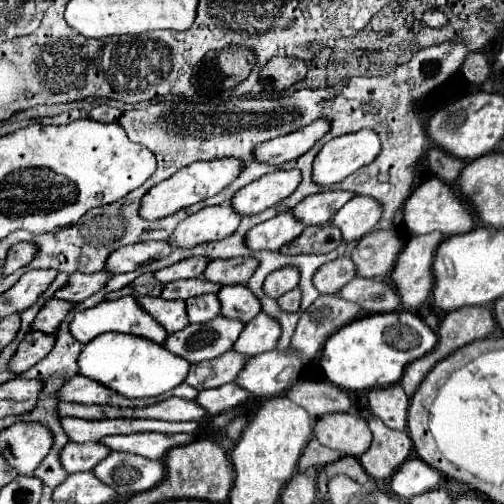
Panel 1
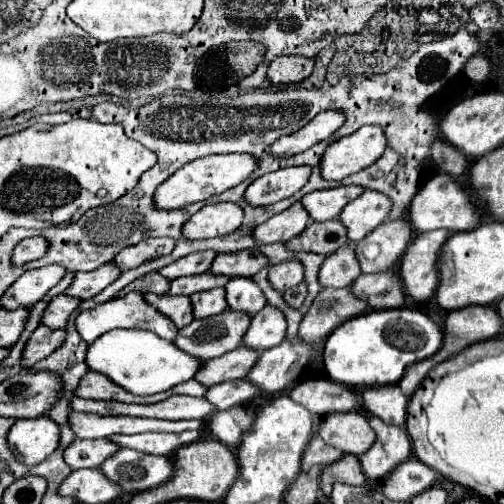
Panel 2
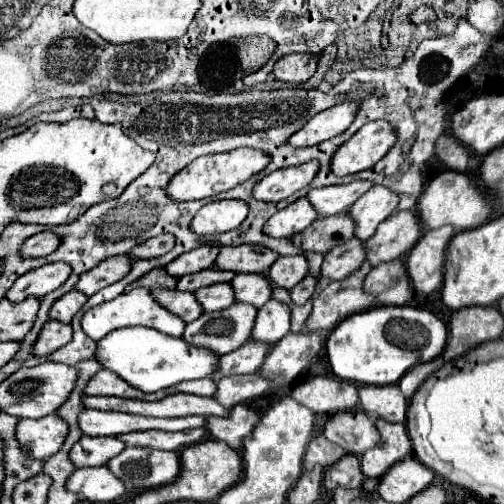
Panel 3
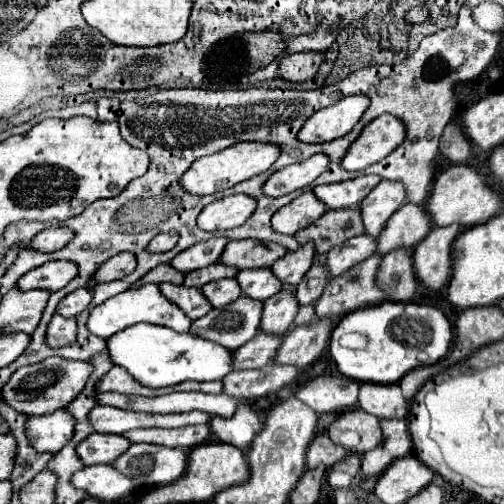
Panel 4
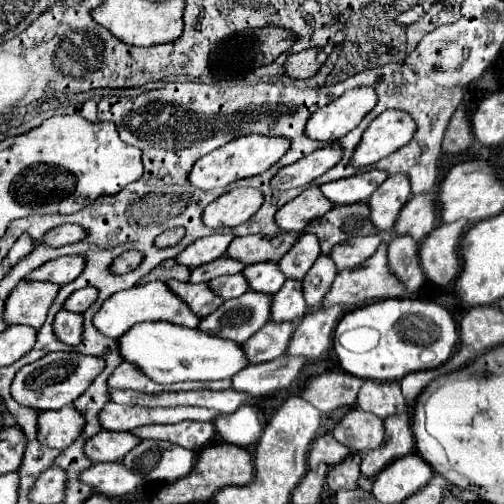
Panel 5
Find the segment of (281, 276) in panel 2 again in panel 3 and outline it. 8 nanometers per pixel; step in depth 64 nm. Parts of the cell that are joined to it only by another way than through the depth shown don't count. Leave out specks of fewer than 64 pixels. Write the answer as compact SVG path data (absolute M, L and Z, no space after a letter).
M286 256L286 258L278 258L270 270L268 270L268 278L274 286L278 288L286 288L290 290L292 286L296 286L298 282L304 280L304 276L308 274L308 262L304 256Z

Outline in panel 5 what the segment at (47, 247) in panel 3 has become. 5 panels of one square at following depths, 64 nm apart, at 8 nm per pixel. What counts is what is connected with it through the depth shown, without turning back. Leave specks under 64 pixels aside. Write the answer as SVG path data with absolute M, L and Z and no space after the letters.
M64 224L64 226L58 226L58 228L52 228L44 234L42 242L48 244L48 248L60 248L64 244L72 244L72 242L78 242L84 238L84 230L76 224Z

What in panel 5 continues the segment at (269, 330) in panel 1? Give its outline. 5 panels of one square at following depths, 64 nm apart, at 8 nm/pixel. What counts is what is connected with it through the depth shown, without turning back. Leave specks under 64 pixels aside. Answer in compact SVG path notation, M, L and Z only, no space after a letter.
M288 280L280 292L272 296L270 306L270 322L282 324L282 322L296 322L304 316L306 304L302 298L302 282L300 280Z

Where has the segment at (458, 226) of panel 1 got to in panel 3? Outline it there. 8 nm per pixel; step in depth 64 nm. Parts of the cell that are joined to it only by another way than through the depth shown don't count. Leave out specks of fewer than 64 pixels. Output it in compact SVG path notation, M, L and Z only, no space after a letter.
M452 170L440 172L436 178L432 178L426 184L416 208L418 208L420 222L430 230L440 226L454 226L456 230L472 230L476 226L482 226L490 214L490 206L486 198L478 192L472 180L466 174L458 174Z

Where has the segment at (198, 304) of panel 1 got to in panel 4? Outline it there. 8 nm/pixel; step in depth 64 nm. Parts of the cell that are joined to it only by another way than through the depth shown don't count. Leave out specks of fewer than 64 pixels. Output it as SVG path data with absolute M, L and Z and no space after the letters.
M234 278L228 280L214 280L212 284L206 284L202 288L204 296L208 296L208 302L212 304L212 308L222 308L230 302L234 302L236 298L240 298L240 286Z

